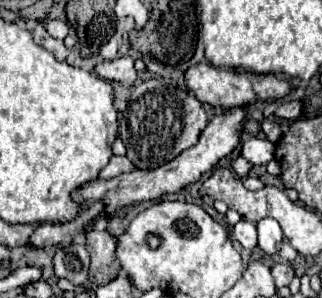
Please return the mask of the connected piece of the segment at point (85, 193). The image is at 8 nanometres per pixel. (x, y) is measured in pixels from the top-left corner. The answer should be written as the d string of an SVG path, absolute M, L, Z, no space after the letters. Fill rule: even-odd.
M236 106L236 108L228 108L222 114L214 116L208 126L204 128L204 132L200 134L200 142L196 144L196 148L188 148L188 152L182 152L180 156L176 156L176 160L154 168L154 170L134 170L128 174L120 174L116 178L110 180L92 180L86 186L78 188L72 198L80 204L86 204L90 200L104 200L106 204L106 214L114 216L118 214L122 208L130 206L130 204L138 204L138 202L148 202L148 200L156 200L164 194L172 194L178 192L180 188L194 184L200 180L200 176L208 170L212 170L218 160L222 160L224 156L228 156L238 144L240 144L240 134L244 130L246 124L246 108L244 106Z

